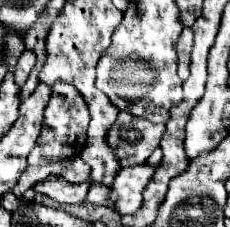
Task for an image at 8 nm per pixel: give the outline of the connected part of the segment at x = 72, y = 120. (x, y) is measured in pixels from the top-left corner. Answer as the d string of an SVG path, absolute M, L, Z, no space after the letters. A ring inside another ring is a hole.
M56 82L52 86L52 98L50 98L46 112L44 112L42 132L36 140L34 150L28 154L28 164L30 166L42 166L42 164L62 162L62 160L72 158L74 146L76 146L72 142L84 142L88 122L90 122L90 114L88 114L88 106L86 106L82 94L78 94L78 90L74 90L74 86L70 86L70 84Z

